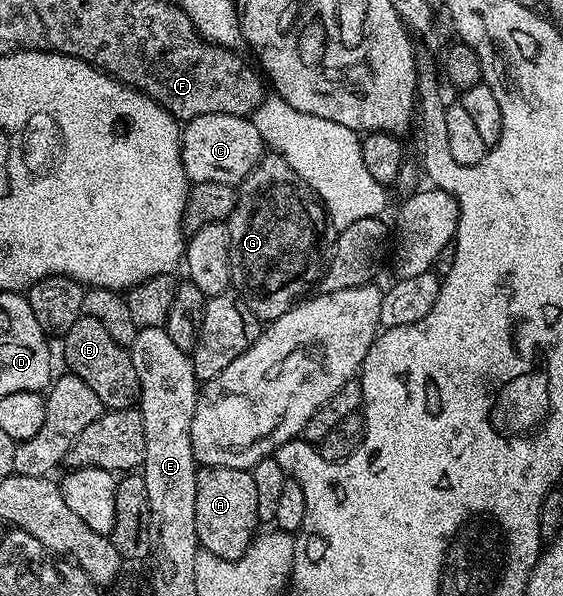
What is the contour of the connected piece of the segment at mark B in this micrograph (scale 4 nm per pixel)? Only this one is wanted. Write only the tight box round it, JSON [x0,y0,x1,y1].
[62,315,140,411]

